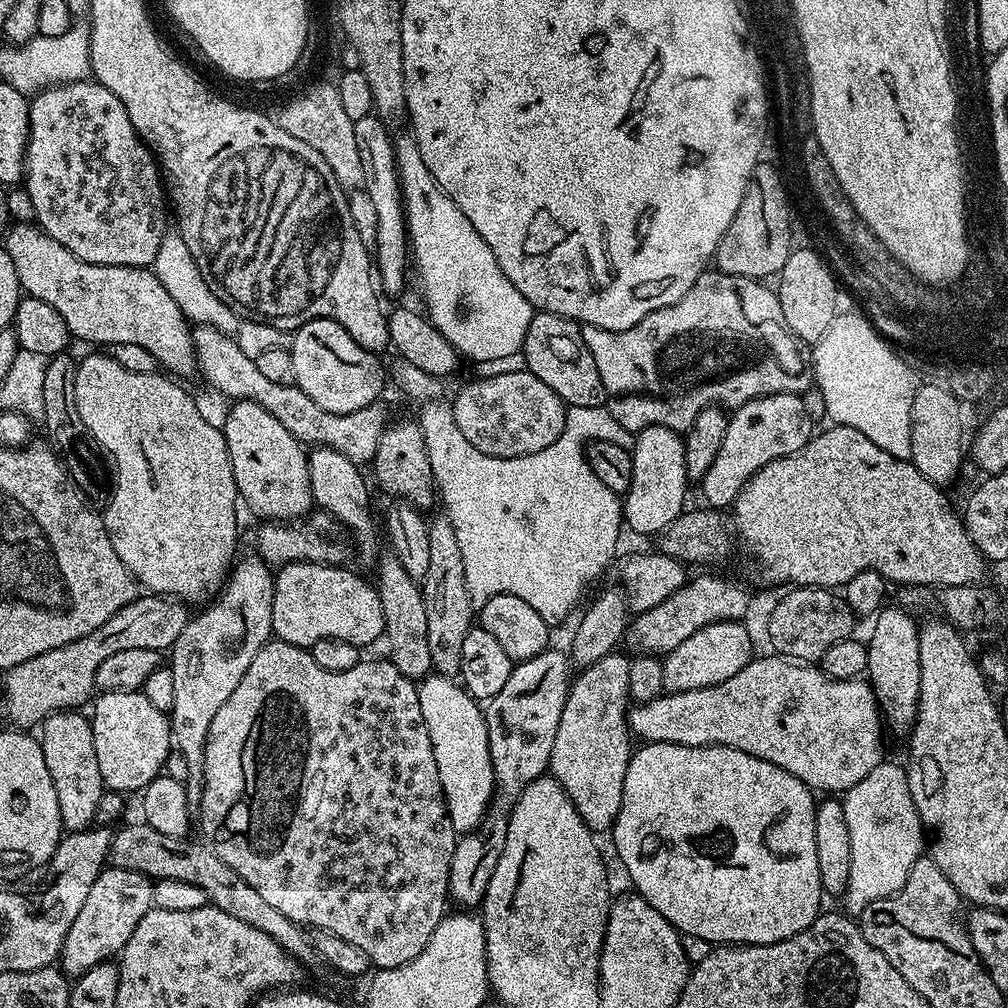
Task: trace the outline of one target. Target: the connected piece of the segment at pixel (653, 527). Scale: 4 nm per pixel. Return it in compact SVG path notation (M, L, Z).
M652 426L635 433L634 443L630 449L634 474L630 478L630 490L622 496L622 520L632 532L640 536L663 534L681 514L686 511L684 499L688 496L690 481L686 468L685 437L666 426Z

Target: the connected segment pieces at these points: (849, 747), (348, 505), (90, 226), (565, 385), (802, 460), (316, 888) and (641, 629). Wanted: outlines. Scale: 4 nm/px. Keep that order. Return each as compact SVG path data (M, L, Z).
M779 654L771 655L757 655L746 666L742 666L734 678L718 682L718 686L657 694L650 702L636 704L628 713L629 733L635 739L637 736L640 742L649 744L681 744L703 748L717 744L723 748L742 750L742 754L754 754L754 758L782 766L782 770L794 774L794 778L817 793L847 792L885 759L886 728L871 683L864 678L835 680L811 663L797 662Z
M313 447L308 452L308 469L315 507L329 512L355 539L356 536L360 539L362 547L370 547L376 540L376 532L372 529L372 512L368 509L368 484L360 473L363 472L361 465L346 458L344 454L338 454L338 450Z
M89 78L70 82L69 84L56 84L53 88L45 88L31 97L28 106L28 149L24 159L24 178L22 187L29 192L30 199L34 204L35 223L54 242L62 242L70 254L74 254L82 262L94 262L102 266L134 266L135 268L146 268L155 265L158 246L162 246L162 238L169 227L168 216L164 213L166 208L166 188L162 183L162 172L158 167L157 157L151 148L141 140L140 135L134 130L130 122L130 114L126 114L126 106L114 98L114 94L106 86L97 84L95 79Z
M537 311L526 330L522 349L523 367L542 378L542 382L546 382L546 386L550 386L550 390L554 390L554 394L558 394L558 398L562 398L565 405L572 408L602 408L606 404L602 374L598 374L598 366L594 366L594 354L586 346L580 329L581 325L575 320Z
M841 424L835 426L828 426L828 429L824 433L813 435L812 439L808 441L806 446L802 446L802 450L798 450L794 454L789 456L783 456L777 460L770 461L766 466L762 466L762 470L758 470L758 474L754 474L751 479L748 480L746 486L738 494L736 503L732 505L730 509L730 523L734 529L735 539L738 541L739 547L740 544L745 548L746 551L752 555L752 560L756 563L756 568L769 580L772 584L788 584L784 586L815 586L818 588L826 588L829 590L839 589L841 586L848 584L850 578L854 578L854 574L862 574L863 572L877 572L884 576L885 581L891 582L892 580L896 583L896 586L907 586L909 584L922 584L925 586L935 586L937 589L942 588L953 588L954 586L962 586L963 584L974 584L977 583L981 578L980 575L984 572L984 567L986 567L986 561L984 556L977 550L974 546L974 542L970 538L970 534L967 530L964 529L963 519L958 515L957 509L956 512L954 509L948 505L948 500L943 496L941 489L937 485L932 484L927 480L926 477L918 471L915 466L906 460L899 460L894 458L890 454L886 454L886 450L882 450L882 446L874 446L874 442L870 442L870 438L866 438L866 434L858 434L858 430L854 430L850 426L842 426Z
M272 638L272 639L270 639L270 640L269 640L269 641L268 641L268 643L267 643L267 644L264 644L264 645L263 645L263 646L262 646L262 648L261 648L261 649L260 649L260 650L258 650L258 654L257 654L257 655L256 655L256 657L255 657L255 658L254 658L254 662L250 662L250 670L246 670L246 674L242 674L242 682L238 682L238 686L237 686L237 688L235 688L235 689L234 689L234 694L230 694L230 698L226 698L226 702L225 702L225 704L224 704L224 705L222 705L222 710L218 710L218 714L214 714L214 722L210 722L210 730L209 730L209 731L208 731L208 733L207 733L207 734L206 734L206 754L210 754L210 758L212 758L212 754L220 754L220 752L222 752L222 748L224 748L224 732L238 732L238 730L240 730L240 738L248 738L248 736L252 736L252 738L254 738L254 736L256 736L256 744L254 744L254 746L252 746L252 748L254 748L254 750L246 750L246 786L244 786L244 794L242 794L242 798L240 798L240 808L238 808L238 816L236 816L236 828L232 828L232 840L242 840L242 842L244 842L244 844L246 844L246 848L248 848L248 852L246 852L246 856L250 856L250 858L228 858L228 863L227 863L227 864L228 864L228 865L229 865L229 866L230 866L230 870L234 870L234 871L235 871L235 872L237 872L237 873L238 873L238 874L242 874L242 878L246 878L246 882L250 882L250 886L254 886L254 890L258 890L258 895L259 895L259 896L261 896L261 898L262 898L262 899L263 899L263 900L264 900L264 901L265 901L265 902L267 902L267 904L268 904L268 905L270 905L270 906L274 906L274 910L278 910L278 911L279 911L279 912L280 912L280 913L282 913L282 914L286 914L286 918L290 918L290 919L291 919L291 920L292 920L292 921L294 921L294 922L295 922L295 923L296 923L296 925L299 925L299 926L303 926L303 927L304 927L304 928L305 928L305 929L309 929L309 928L317 928L317 929L318 929L318 930L330 930L330 934L338 934L338 938L346 938L346 942L350 942L350 943L352 943L352 945L354 945L354 946L358 946L358 950L362 950L362 954L366 954L366 958L367 958L367 959L368 959L368 962L369 962L369 965L372 965L372 966L375 966L375 967L376 967L376 968L377 968L377 969L381 969L381 968L393 968L393 967L394 967L394 966L402 966L402 965L403 965L403 964L405 964L405 963L406 963L406 962L410 962L410 961L411 961L411 960L413 960L413 959L414 959L414 958L418 958L418 954L422 954L422 950L426 950L426 942L430 942L430 934L434 934L434 930L435 930L435 929L436 929L436 927L437 927L437 926L438 926L438 922L439 922L439 921L440 921L440 920L442 920L442 919L444 919L444 917L445 917L445 915L446 915L446 909L444 909L444 907L446 907L446 906L447 906L447 904L450 904L450 885L449 885L449 882L448 882L448 879L449 879L449 878L450 878L450 866L451 866L451 865L452 865L452 859L453 859L453 858L454 858L454 854L455 854L455 853L456 853L456 841L457 841L457 839L458 839L458 833L457 833L457 832L456 832L456 831L455 831L455 830L454 830L454 826L453 826L453 825L452 825L452 823L451 823L451 822L450 822L450 814L449 814L449 813L448 813L448 812L442 812L442 808L448 808L448 807L447 807L447 806L442 806L442 801L444 801L444 792L438 792L438 786L439 786L439 785L440 785L440 779L439 779L439 778L438 778L438 766L437 766L437 765L436 765L436 763L435 763L435 762L434 762L434 750L433 750L433 749L432 749L432 743L431 743L431 742L430 742L430 734L429 734L429 733L428 733L428 731L427 731L427 730L426 730L426 722L425 722L425 721L424 721L424 719L423 719L423 718L422 718L422 706L421 706L421 705L420 705L420 703L419 703L419 702L418 702L418 684L417 684L417 681L416 681L416 680L415 680L415 679L412 679L412 678L410 678L410 677L407 677L407 676L406 676L406 674L402 674L402 672L401 672L401 670L398 670L398 667L396 667L396 666L395 666L395 665L394 665L394 664L392 664L392 662L391 662L391 659L388 659L388 658L384 658L384 660L368 660L368 658L364 658L364 659L361 659L361 661L360 661L360 663L359 663L359 664L355 664L355 665L354 665L354 666L350 666L350 670L342 670L342 671L341 671L341 672L331 672L331 671L330 671L330 670L322 670L322 666L318 666L318 662L314 662L314 658L313 658L313 657L312 657L312 653L311 653L311 651L309 651L309 649L307 649L307 648L299 648L299 647L298 647L298 646L294 646L294 645L293 645L293 644L288 644L288 643L286 643L286 642L285 642L285 640L278 640L278 639L275 639L275 638Z
M696 576L689 579L677 592L670 594L662 606L639 613L631 621L630 638L640 644L639 651L644 654L667 654L673 652L690 634L698 634L702 626L710 626L723 620L745 619L748 612L748 592L732 580L720 576Z

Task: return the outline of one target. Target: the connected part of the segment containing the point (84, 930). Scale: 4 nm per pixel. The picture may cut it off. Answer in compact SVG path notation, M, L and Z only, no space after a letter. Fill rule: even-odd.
M105 867L98 874L94 886L90 886L90 894L86 894L86 902L82 910L78 910L78 918L70 922L68 932L60 948L58 964L69 977L75 978L86 974L99 964L107 964L119 957L121 950L130 942L130 934L134 934L134 926L142 922L142 918L152 909L153 881L134 870Z

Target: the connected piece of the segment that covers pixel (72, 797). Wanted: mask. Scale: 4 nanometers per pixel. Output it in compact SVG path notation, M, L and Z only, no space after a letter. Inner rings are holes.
M76 710L53 712L38 732L46 770L50 770L50 782L54 782L54 794L58 794L60 823L68 832L85 831L95 821L98 798L102 798L106 790L102 770L98 770L98 754L94 754L94 734L89 717L80 714Z

